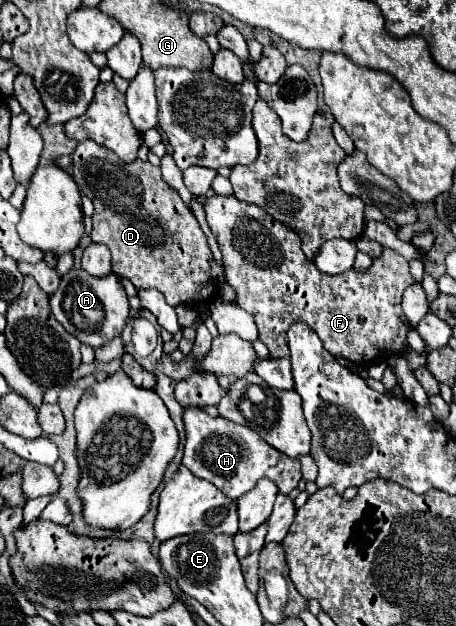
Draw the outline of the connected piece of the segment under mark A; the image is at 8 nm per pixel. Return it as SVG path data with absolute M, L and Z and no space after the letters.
M71 269L67 275L63 275L59 289L51 297L51 309L55 319L69 333L73 333L73 337L91 347L101 347L109 343L113 337L121 335L129 317L129 301L117 275L111 273L99 279L85 273L83 269Z

